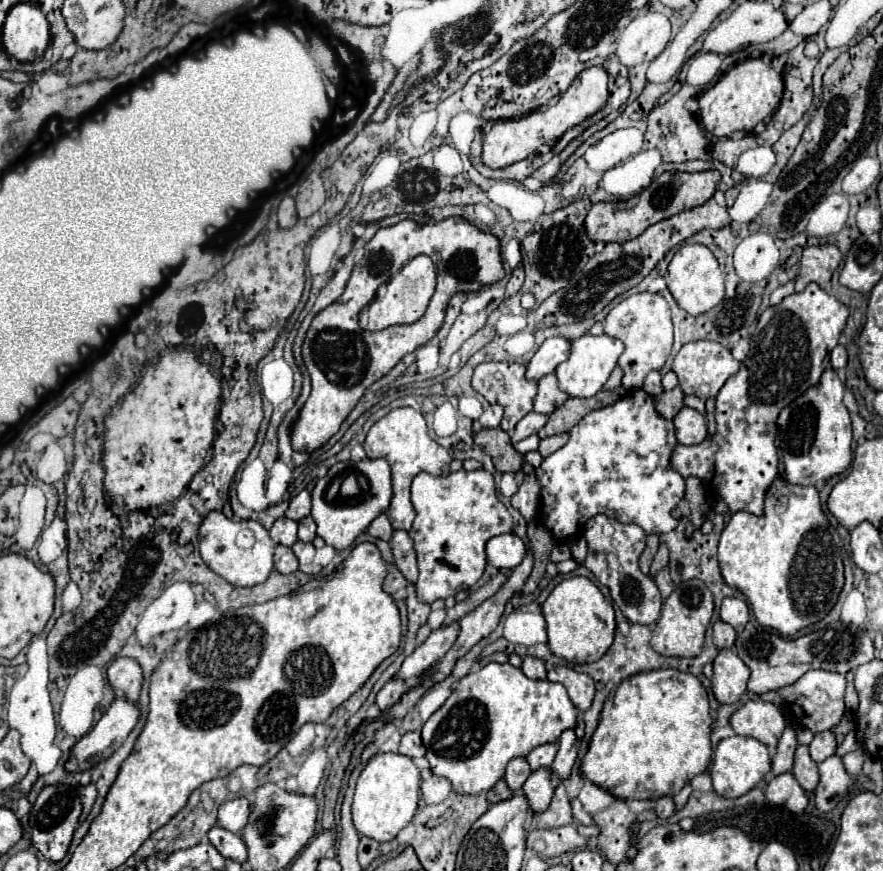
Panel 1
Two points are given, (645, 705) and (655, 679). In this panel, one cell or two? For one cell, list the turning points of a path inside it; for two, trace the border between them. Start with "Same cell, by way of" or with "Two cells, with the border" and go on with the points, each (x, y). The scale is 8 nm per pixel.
Same cell, by way of (647, 703), (644, 685)

